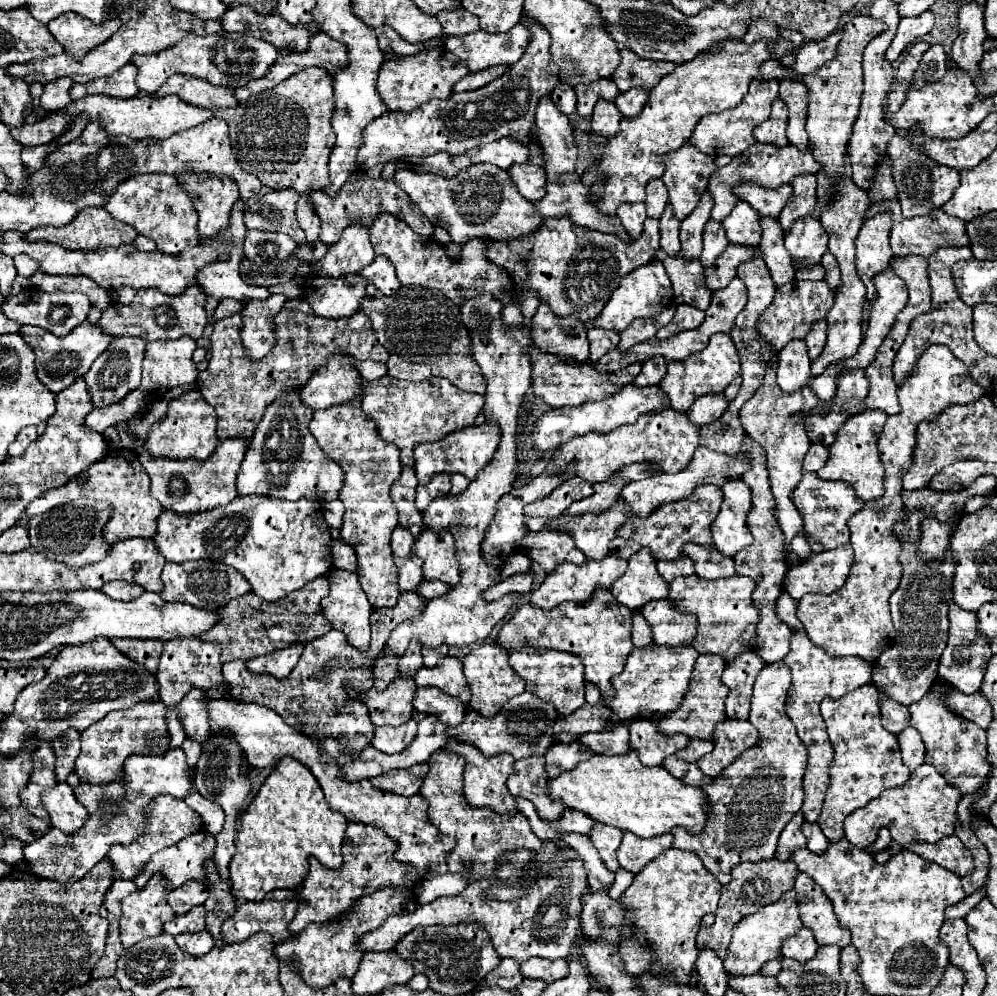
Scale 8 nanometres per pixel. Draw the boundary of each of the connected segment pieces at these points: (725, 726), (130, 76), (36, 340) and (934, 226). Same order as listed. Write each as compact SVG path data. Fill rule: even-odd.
M727 718L715 728L713 751L699 759L697 765L705 775L717 777L737 755L743 753L743 749L755 745L758 737L757 729L748 720Z
M127 63L111 77L101 77L101 79L83 83L83 85L75 83L69 93L71 93L73 101L81 99L85 95L91 95L91 93L103 93L103 95L111 95L111 97L129 99L139 93L139 89L135 85L135 75L137 75L137 67L133 63Z
M87 321L83 325L79 325L79 327L75 327L67 337L55 337L49 331L43 331L43 335L39 335L39 329L37 327L31 327L31 325L21 325L19 335L31 345L31 349L35 353L37 377L53 393L63 391L77 377L85 375L89 371L91 363L107 349L107 345L111 341L111 335L105 335L97 325L91 325Z
M881 201L881 203L873 203L871 209L867 211L867 217L873 217L881 211L891 209L893 213L893 227L891 227L891 249L895 255L923 255L923 257L931 257L931 253L937 253L943 247L961 247L961 245L969 245L969 237L965 231L965 223L957 217L951 217L947 213L943 213L941 209L933 209L929 215L925 217L903 217L901 209L899 209L899 201Z

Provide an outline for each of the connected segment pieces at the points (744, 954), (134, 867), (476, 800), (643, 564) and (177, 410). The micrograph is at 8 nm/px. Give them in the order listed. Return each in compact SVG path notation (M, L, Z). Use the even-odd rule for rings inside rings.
M787 891L783 893L783 897L763 909L759 909L753 915L743 917L743 921L739 921L739 925L735 925L733 929L733 939L729 943L727 949L727 959L723 961L725 971L729 975L755 975L759 973L759 969L773 961L773 959L781 959L781 945L787 937L791 937L791 933L797 933L801 929L801 919L799 919L799 909L797 909L797 901L795 901L795 891Z
M171 795L155 797L155 801L149 805L147 813L149 813L149 827L145 829L145 833L131 845L113 845L107 853L109 861L115 867L115 873L113 873L115 879L119 879L119 877L121 879L135 879L135 875L143 871L143 867L153 857L153 853L167 849L171 845L177 845L181 839L185 839L191 833L203 831L201 817L191 807L187 807L183 799L175 799Z
M451 737L451 741L447 741L447 745L443 749L451 751L467 761L465 771L463 771L463 797L471 807L489 807L501 815L517 813L513 795L507 791L507 785L505 785L509 773L513 771L513 763L515 763L515 759L511 755L503 753L503 755L495 755L495 757L483 757L483 753L479 753L479 749L475 749L475 745L463 745L463 741L455 741L455 737Z
M641 549L629 559L625 575L615 581L611 593L621 605L641 609L653 599L665 599L669 595L669 583L659 577L657 561L651 557L651 551Z
M183 393L173 399L167 409L167 417L155 423L147 437L147 449L151 457L167 457L167 459L207 459L217 447L217 417L215 409L203 397L191 399L191 393Z

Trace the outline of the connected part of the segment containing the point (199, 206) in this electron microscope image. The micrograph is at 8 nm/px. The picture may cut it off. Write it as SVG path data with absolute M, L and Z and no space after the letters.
M183 173L177 177L179 183L193 195L193 205L199 213L197 231L201 237L215 237L229 225L229 213L233 203L239 199L237 185L231 177L197 177Z

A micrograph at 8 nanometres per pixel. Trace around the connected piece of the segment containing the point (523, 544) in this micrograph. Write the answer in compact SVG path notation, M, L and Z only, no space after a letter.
M551 529L543 531L529 531L521 541L515 545L517 551L525 553L529 559L537 561L547 573L555 571L565 561L575 565L585 565L587 557L575 549L575 541L571 541L569 533L559 533Z

